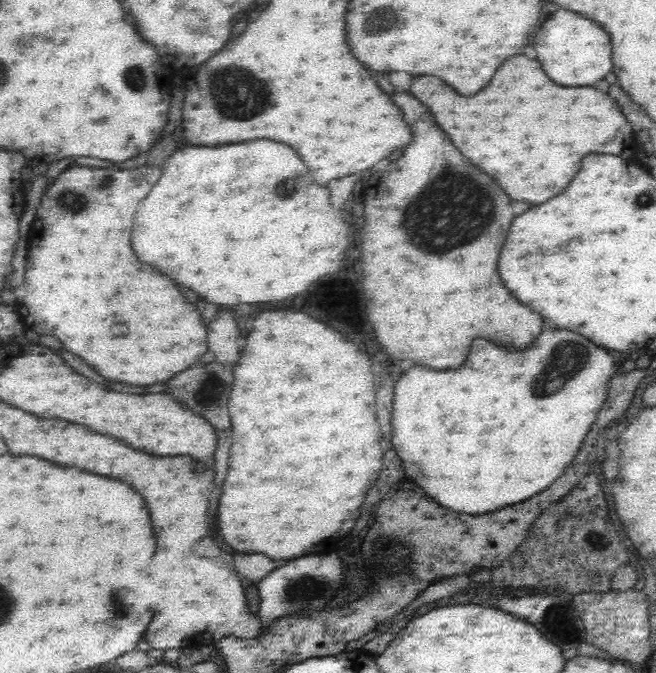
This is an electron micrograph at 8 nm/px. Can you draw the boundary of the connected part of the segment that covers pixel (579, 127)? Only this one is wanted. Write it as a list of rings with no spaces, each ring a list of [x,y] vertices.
[[[510,56],[496,70],[490,84],[468,98],[458,96],[440,78],[434,76],[412,78],[408,94],[412,94],[428,108],[428,112],[434,116],[434,122],[438,122],[438,128],[450,138],[454,148],[474,166],[478,166],[484,174],[494,178],[512,202],[526,202],[538,206],[554,198],[554,194],[560,194],[568,186],[570,178],[578,172],[580,160],[590,152],[613,154],[630,160],[640,149],[635,134],[632,134],[633,128],[630,128],[630,124],[622,116],[620,106],[608,94],[602,94],[596,88],[556,86],[544,74],[542,66],[534,60],[528,60],[526,56]]]

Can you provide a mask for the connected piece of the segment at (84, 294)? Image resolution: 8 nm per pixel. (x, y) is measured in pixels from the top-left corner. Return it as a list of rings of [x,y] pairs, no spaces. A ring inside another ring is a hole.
[[[146,166],[122,172],[110,168],[72,168],[64,172],[52,188],[45,190],[44,198],[37,206],[38,212],[30,228],[24,286],[14,288],[16,302],[13,308],[20,314],[26,330],[56,338],[68,352],[80,352],[76,356],[84,358],[90,368],[98,368],[96,372],[106,380],[124,382],[128,386],[152,386],[166,382],[168,378],[174,378],[174,374],[194,366],[206,352],[207,328],[202,324],[196,308],[186,304],[186,298],[172,280],[136,262],[130,248],[132,214],[140,198],[148,194],[150,186],[158,178],[160,168]],[[108,316],[114,316],[114,328],[106,322]]]

